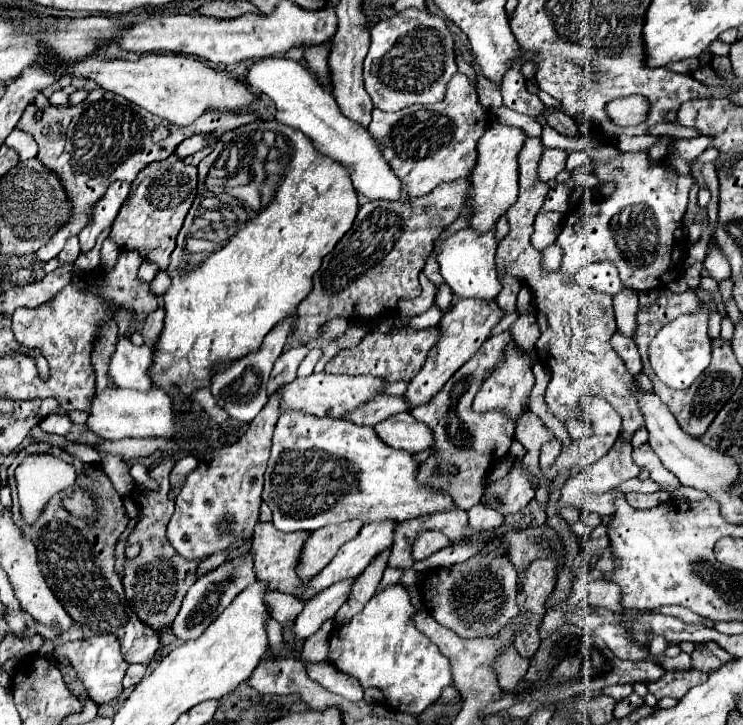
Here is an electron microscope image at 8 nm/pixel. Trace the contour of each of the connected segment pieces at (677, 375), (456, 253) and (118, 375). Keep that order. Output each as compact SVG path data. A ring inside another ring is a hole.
M703 304L701 312L697 316L677 316L669 324L665 324L657 336L649 344L649 362L655 374L675 390L685 390L689 384L695 382L699 374L703 374L709 366L711 360L711 338L707 334L707 318L709 318L709 308L715 306Z
M463 228L455 234L451 234L447 240L435 240L437 260L441 266L441 276L449 284L455 296L459 298L475 298L483 302L491 302L501 292L501 282L497 278L495 270L495 252L497 242L493 232L487 232L485 236L477 236L477 232L469 232L469 228Z
M119 338L115 352L111 354L109 362L109 380L117 388L131 388L131 390L149 390L153 388L147 368L153 362L153 352L149 346L135 346L129 338Z

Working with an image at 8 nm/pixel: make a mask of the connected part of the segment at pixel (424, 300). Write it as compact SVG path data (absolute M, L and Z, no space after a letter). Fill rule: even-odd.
M421 272L419 274L419 282L421 282L421 294L417 296L417 298L413 298L413 300L397 300L397 312L399 314L403 314L403 316L409 316L409 318L413 318L413 316L419 316L419 314L423 314L423 312L427 312L429 308L431 308L431 304L433 304L433 282Z

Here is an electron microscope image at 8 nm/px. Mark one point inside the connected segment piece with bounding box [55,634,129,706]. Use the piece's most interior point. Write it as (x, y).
(100, 665)

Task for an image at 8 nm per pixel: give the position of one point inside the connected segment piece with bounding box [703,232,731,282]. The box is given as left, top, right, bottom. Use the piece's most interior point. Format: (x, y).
(715, 262)

